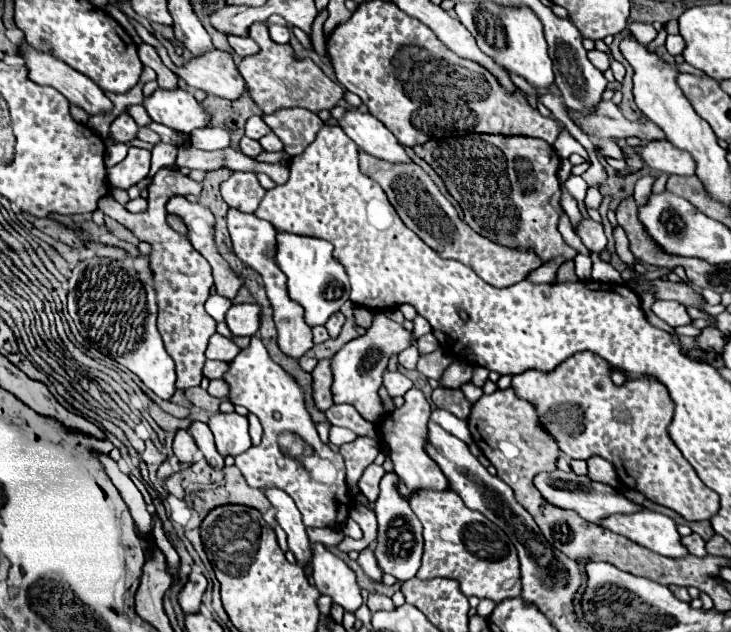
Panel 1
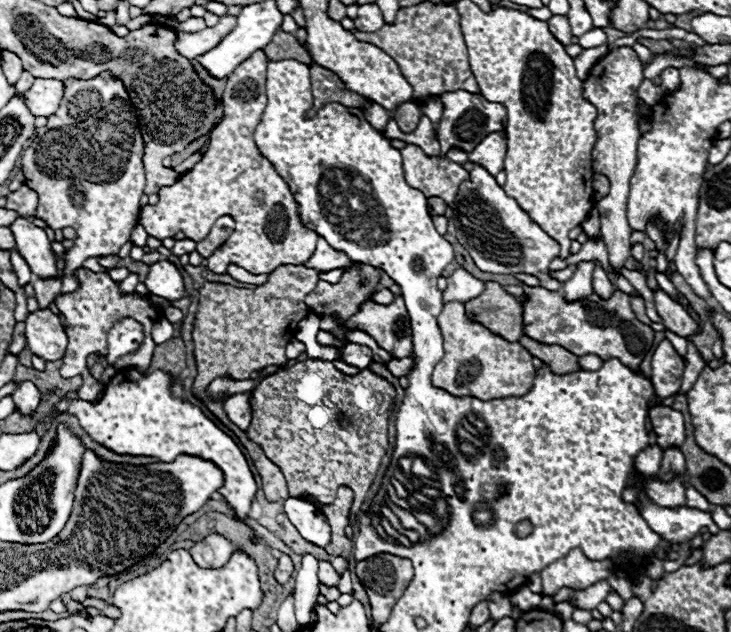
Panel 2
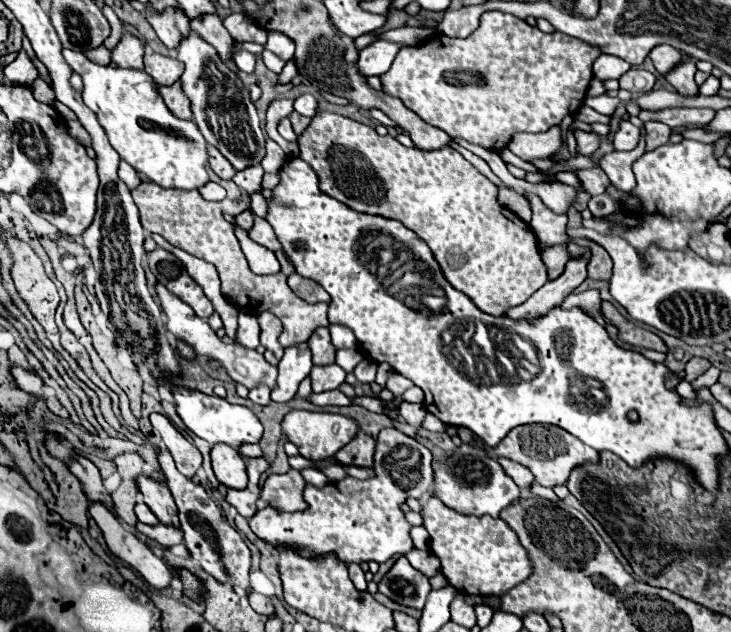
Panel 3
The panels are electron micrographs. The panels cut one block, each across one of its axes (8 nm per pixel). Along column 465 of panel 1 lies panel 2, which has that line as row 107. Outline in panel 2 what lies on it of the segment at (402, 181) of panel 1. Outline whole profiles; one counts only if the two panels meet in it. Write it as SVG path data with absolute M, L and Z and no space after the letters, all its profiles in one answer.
M256 50L244 64L236 66L222 92L224 118L212 130L208 150L172 186L158 192L154 206L140 208L138 224L156 240L184 232L188 240L200 242L220 216L230 216L236 222L234 234L208 258L208 268L214 274L226 274L228 264L236 264L250 274L270 274L278 266L300 266L304 262L306 268L314 268L316 272L346 268L350 260L344 252L336 252L330 244L324 244L326 240L318 240L310 230L304 230L288 184L260 156L254 144L254 128L266 106L266 64L266 54Z

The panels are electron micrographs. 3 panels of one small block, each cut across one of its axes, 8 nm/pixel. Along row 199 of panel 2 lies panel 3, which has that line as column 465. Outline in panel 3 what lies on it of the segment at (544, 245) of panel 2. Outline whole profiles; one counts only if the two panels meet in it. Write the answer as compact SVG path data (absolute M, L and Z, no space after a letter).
M434 456L434 486L432 494L450 508L476 514L476 516L498 516L508 504L520 496L520 488L504 472L504 468L488 456Z

